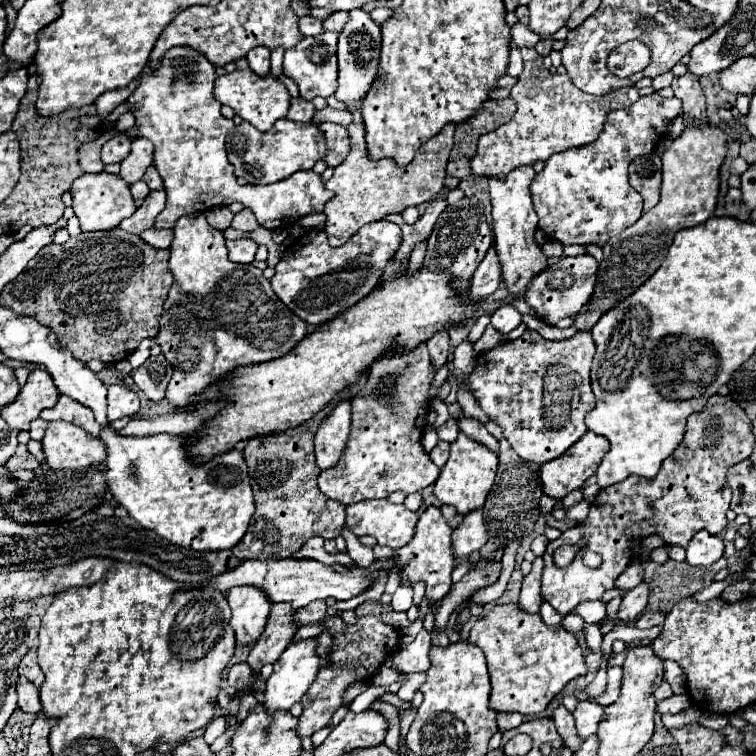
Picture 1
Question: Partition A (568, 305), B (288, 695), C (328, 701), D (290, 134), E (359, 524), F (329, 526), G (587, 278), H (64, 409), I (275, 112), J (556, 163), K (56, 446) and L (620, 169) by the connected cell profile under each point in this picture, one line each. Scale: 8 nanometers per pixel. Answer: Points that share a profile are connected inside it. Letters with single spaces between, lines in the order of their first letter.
A G
B
C
D
E
F
H
I
J L
K

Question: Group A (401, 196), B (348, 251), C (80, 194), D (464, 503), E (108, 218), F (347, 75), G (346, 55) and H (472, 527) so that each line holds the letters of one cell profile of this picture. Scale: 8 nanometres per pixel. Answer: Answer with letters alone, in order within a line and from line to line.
A
B
C E
D
F G
H

